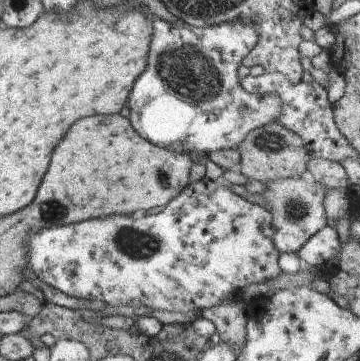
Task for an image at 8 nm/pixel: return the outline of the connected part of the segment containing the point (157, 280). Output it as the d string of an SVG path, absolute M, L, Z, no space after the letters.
M202 178L197 182L189 182L182 191L171 199L160 213L152 213L145 215L141 219L134 220L131 215L115 215L107 218L96 218L93 220L84 220L75 224L65 226L54 226L46 228L41 232L31 234L27 241L27 257L29 261L30 271L44 283L48 283L50 287L56 287L58 291L66 293L72 297L86 299L88 301L96 299L96 301L104 301L112 307L121 305L146 305L153 310L167 310L169 312L188 313L189 311L201 311L206 308L213 308L228 301L230 293L241 293L246 287L252 283L260 283L273 280L282 274L278 266L279 251L275 248L273 236L273 215L271 211L257 204L248 202L246 198L238 196L228 186L221 185L209 178Z

